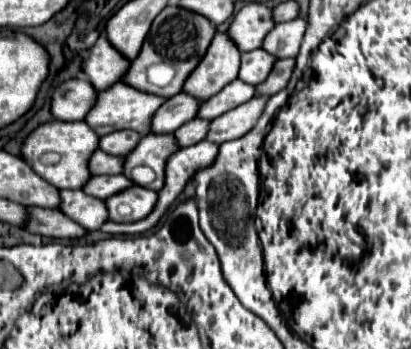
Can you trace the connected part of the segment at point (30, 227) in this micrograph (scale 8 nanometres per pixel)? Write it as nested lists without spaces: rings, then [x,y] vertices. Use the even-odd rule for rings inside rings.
[[[32,208],[26,230],[50,238],[82,238],[88,232],[84,226],[64,216],[64,212],[50,208]]]

